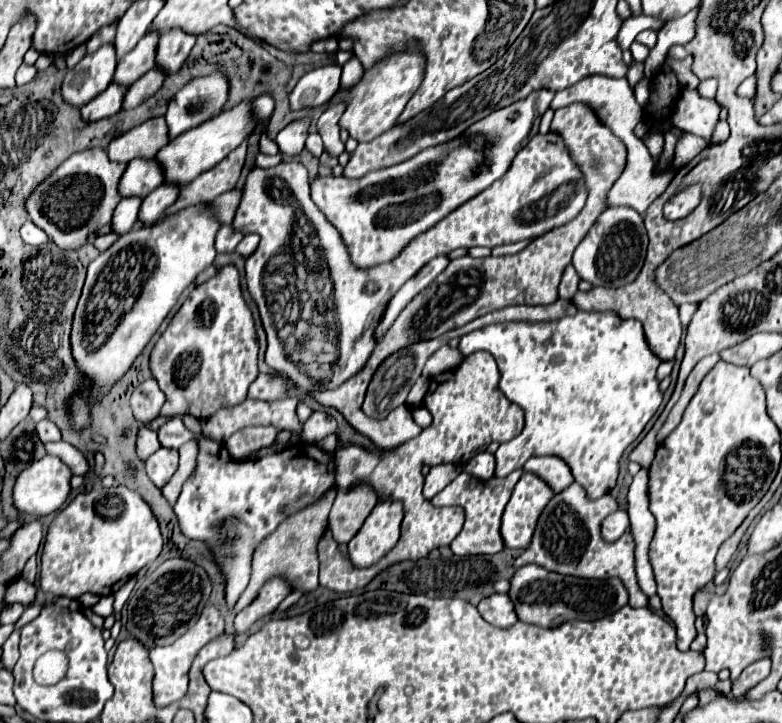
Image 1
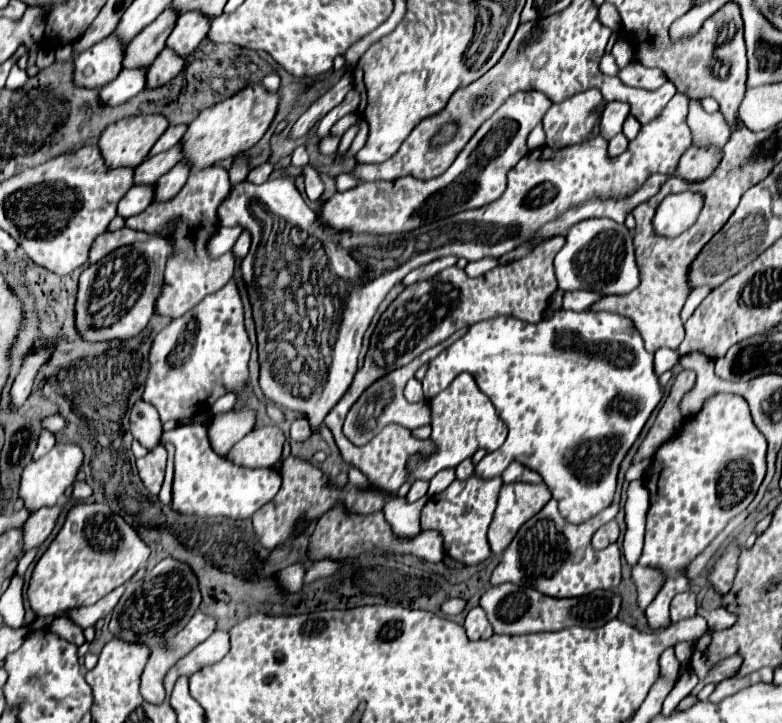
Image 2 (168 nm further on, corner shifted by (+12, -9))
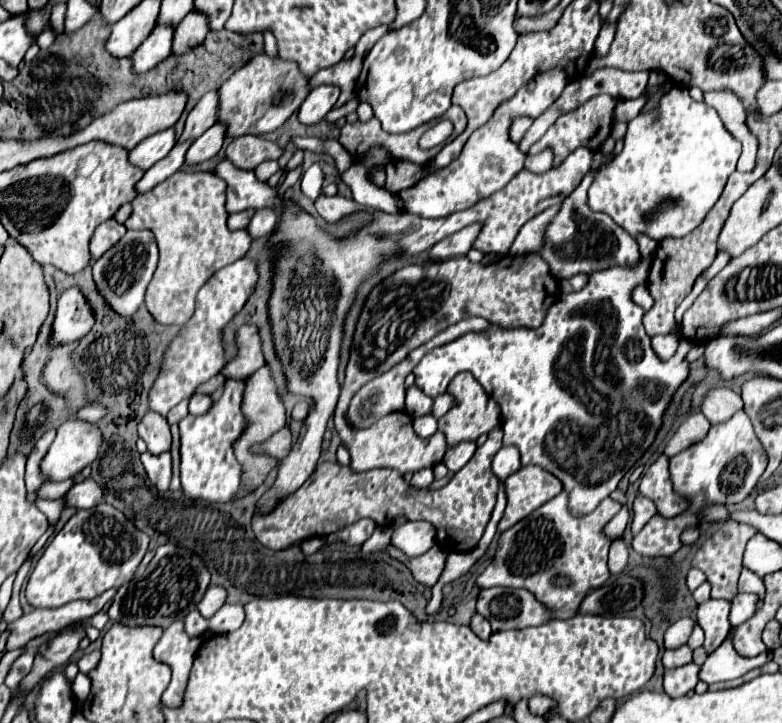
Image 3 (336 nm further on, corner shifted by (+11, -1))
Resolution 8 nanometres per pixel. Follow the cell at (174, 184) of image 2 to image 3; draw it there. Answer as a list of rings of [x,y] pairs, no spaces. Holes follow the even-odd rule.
[[[215,123],[197,141],[193,141],[193,145],[185,153],[185,163],[183,165],[195,165],[195,163],[211,159],[221,149],[223,139],[225,139],[225,127],[221,123]]]

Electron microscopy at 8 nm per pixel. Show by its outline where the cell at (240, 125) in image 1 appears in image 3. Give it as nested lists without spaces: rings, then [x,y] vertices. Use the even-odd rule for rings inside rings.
[[[265,53],[253,57],[237,69],[219,89],[219,111],[217,121],[225,125],[225,135],[235,139],[239,135],[263,135],[275,131],[285,119],[303,103],[309,93],[307,77],[299,71],[293,61],[271,59]]]

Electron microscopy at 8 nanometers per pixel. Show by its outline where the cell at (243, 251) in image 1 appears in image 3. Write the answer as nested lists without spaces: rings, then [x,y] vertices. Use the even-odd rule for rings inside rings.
[[[261,209],[261,211],[255,211],[251,223],[247,225],[247,233],[251,239],[259,239],[259,237],[265,237],[273,231],[277,223],[277,215],[273,209]]]

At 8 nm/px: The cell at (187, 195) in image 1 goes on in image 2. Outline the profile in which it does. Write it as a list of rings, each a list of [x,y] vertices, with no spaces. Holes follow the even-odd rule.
[[[208,167],[200,171],[192,171],[188,177],[186,185],[180,189],[176,197],[170,201],[158,201],[152,203],[148,209],[142,213],[126,219],[126,225],[136,231],[144,233],[154,233],[154,235],[164,235],[172,241],[172,247],[176,253],[168,257],[166,273],[164,273],[164,289],[160,291],[160,297],[156,299],[156,313],[176,319],[182,317],[188,309],[196,307],[202,297],[216,293],[226,285],[226,281],[234,273],[234,253],[228,251],[216,259],[208,255],[208,241],[218,229],[218,215],[216,209],[218,205],[226,199],[230,193],[230,181],[228,181],[228,171],[222,167]],[[170,223],[174,223],[170,227]]]

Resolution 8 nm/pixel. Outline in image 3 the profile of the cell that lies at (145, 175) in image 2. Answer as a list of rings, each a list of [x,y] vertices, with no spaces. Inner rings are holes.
[[[209,91],[209,93],[205,93],[205,97],[189,113],[189,117],[185,121],[185,129],[183,129],[183,133],[181,133],[181,137],[179,137],[177,143],[195,141],[215,121],[217,121],[217,93],[215,91]]]

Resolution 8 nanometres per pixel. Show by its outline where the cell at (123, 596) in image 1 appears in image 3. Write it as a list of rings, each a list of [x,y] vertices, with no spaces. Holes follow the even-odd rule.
[[[109,589],[95,599],[71,601],[69,605],[63,605],[57,609],[33,609],[29,615],[23,615],[9,625],[11,637],[7,641],[7,649],[19,649],[37,635],[43,635],[47,631],[59,631],[65,625],[91,619],[95,613],[103,609],[107,601],[113,599],[115,593],[117,589]]]

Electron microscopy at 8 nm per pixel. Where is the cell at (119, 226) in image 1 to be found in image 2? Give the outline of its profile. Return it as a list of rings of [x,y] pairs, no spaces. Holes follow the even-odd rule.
[[[132,185],[132,189],[124,195],[124,199],[118,205],[118,215],[124,219],[138,215],[154,201],[154,185]]]

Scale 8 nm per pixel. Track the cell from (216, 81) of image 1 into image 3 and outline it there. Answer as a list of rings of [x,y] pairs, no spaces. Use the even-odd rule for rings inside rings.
[[[173,127],[159,131],[151,135],[149,139],[141,141],[133,151],[129,151],[129,161],[133,161],[133,165],[141,169],[149,169],[155,161],[159,161],[161,157],[165,157],[171,151],[171,147],[175,145],[175,139],[177,135]]]

